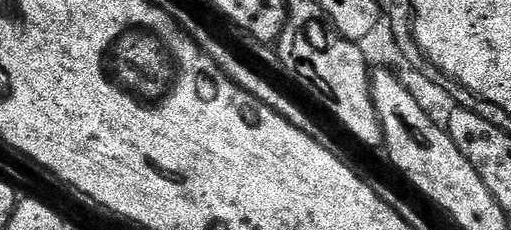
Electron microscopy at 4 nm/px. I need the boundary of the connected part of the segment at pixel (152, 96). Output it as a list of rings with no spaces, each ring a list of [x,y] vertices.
[[[126,24],[126,28],[122,28],[122,32],[102,48],[102,76],[106,76],[106,84],[110,84],[110,88],[118,88],[122,96],[130,96],[138,108],[150,108],[150,112],[154,112],[154,108],[166,108],[166,100],[170,100],[172,92],[178,92],[178,84],[182,84],[182,80],[176,80],[176,72],[172,72],[176,66],[172,60],[162,68],[160,64],[156,66],[154,60],[168,54],[162,54],[158,44],[154,48],[148,44],[154,36],[146,28],[138,36],[136,28],[140,28],[140,24]]]

